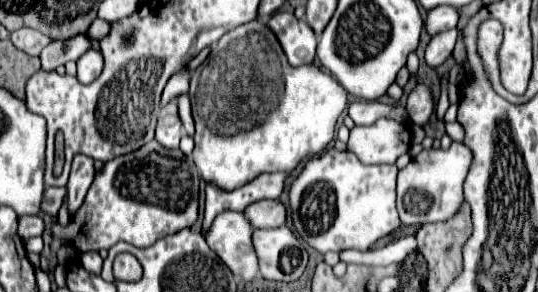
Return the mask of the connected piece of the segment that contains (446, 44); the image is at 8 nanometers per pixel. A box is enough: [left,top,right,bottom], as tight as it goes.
[425,28,459,66]

